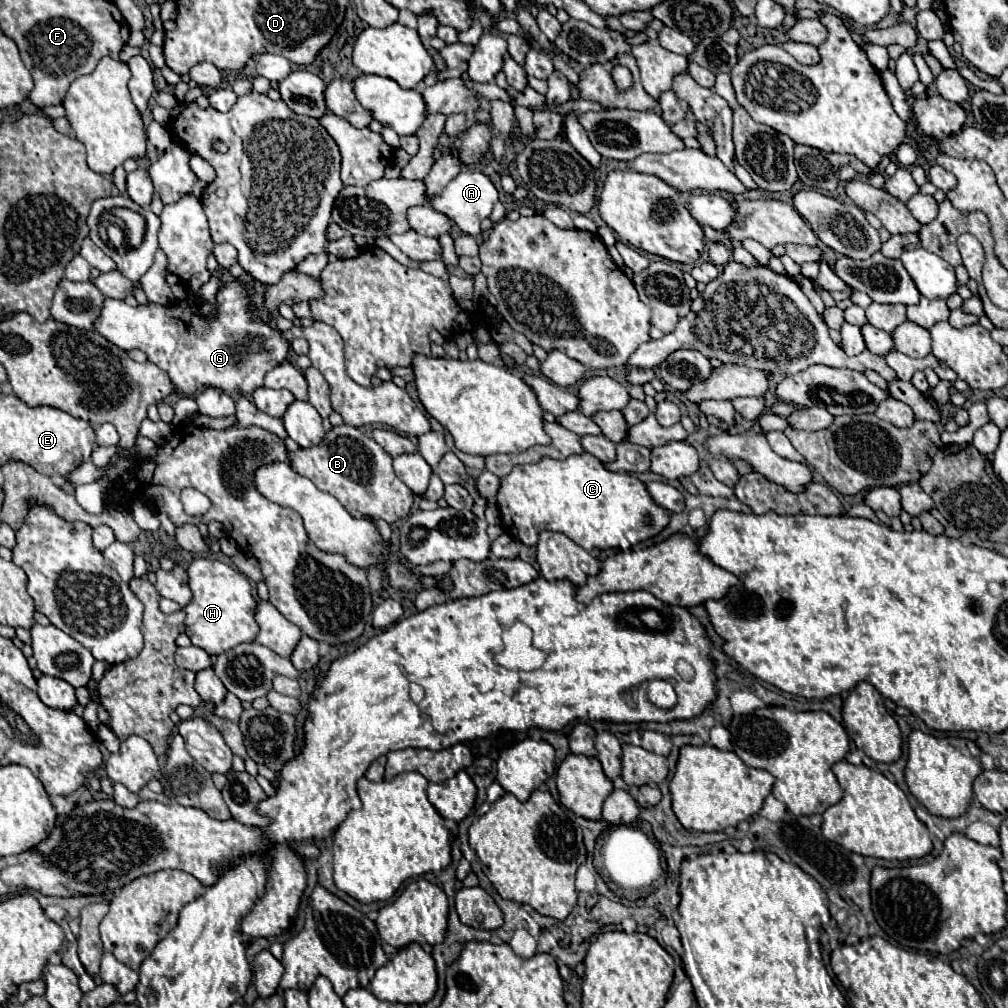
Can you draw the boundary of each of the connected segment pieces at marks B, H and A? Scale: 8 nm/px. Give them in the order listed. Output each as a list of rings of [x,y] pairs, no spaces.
[[[342,424],[332,428],[324,440],[318,446],[300,448],[298,452],[290,452],[292,468],[300,474],[312,480],[312,484],[338,498],[344,508],[352,516],[376,520],[382,518],[388,524],[394,524],[410,514],[410,508],[414,504],[414,494],[410,488],[398,480],[392,468],[392,456],[380,448],[370,436],[366,436],[362,430]]]
[[[210,558],[192,560],[186,568],[186,574],[192,600],[182,610],[186,612],[184,632],[192,644],[206,650],[210,656],[218,656],[236,644],[254,642],[258,632],[258,624],[254,620],[258,602],[252,594],[248,578],[240,570],[234,570],[232,566]]]
[[[462,170],[462,172],[444,188],[444,192],[432,202],[432,208],[440,210],[440,212],[444,212],[448,218],[452,218],[462,232],[478,238],[478,236],[480,236],[480,222],[490,216],[492,206],[496,204],[496,200],[498,200],[498,190],[494,188],[494,184],[492,184],[482,172],[478,172],[478,170]]]

